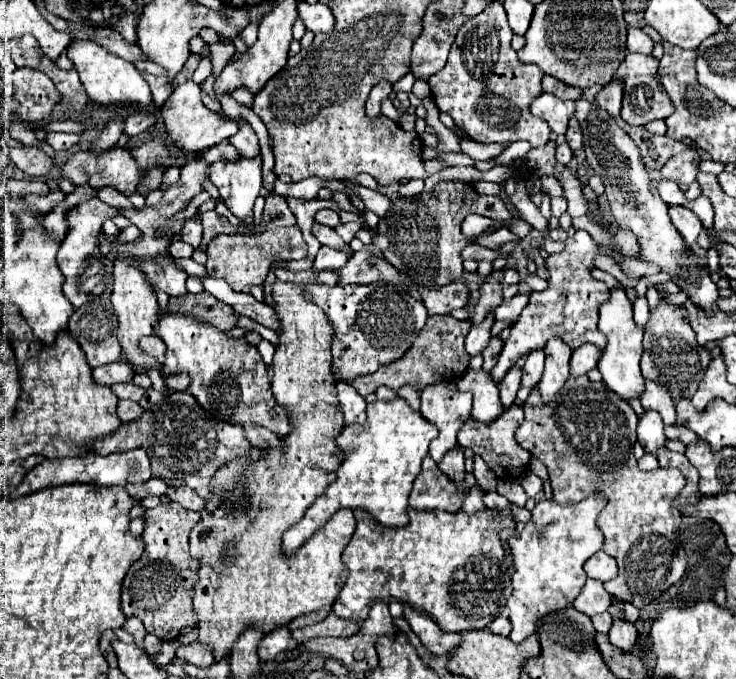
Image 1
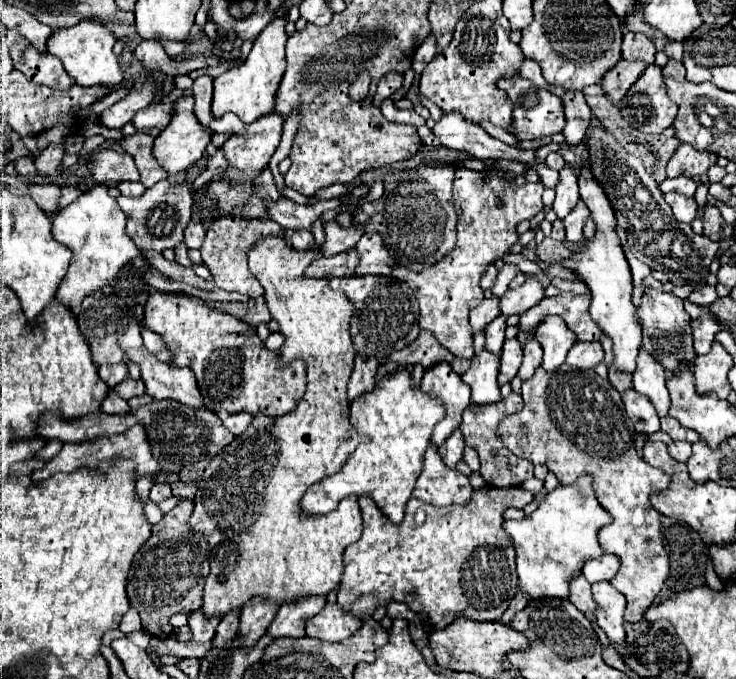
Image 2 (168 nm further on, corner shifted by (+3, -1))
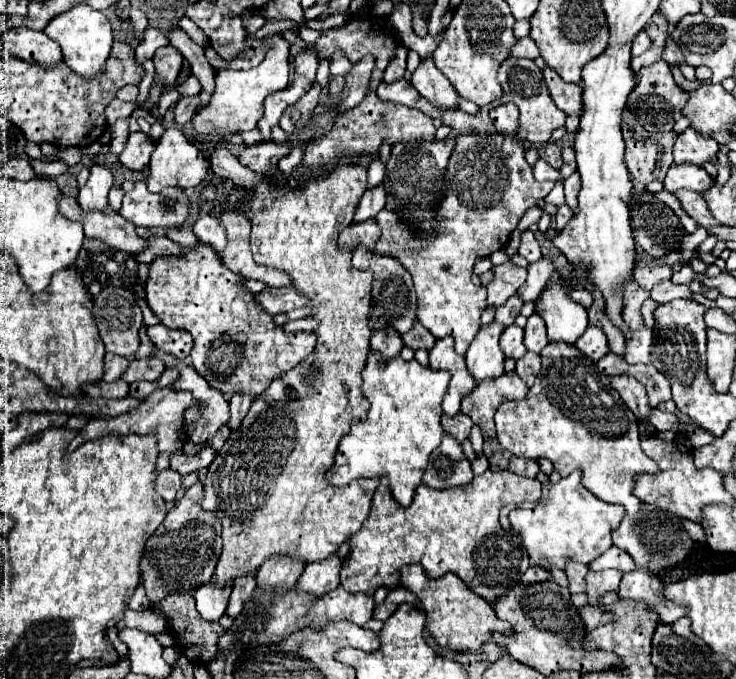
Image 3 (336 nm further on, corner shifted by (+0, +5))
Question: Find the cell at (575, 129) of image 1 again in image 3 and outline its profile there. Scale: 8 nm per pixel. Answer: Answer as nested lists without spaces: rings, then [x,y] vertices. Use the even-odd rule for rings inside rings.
[[[548,66],[542,70],[542,74],[544,74],[544,80],[548,84],[548,90],[550,90],[550,96],[552,96],[554,104],[570,116],[580,116],[582,114],[582,86],[564,82]]]

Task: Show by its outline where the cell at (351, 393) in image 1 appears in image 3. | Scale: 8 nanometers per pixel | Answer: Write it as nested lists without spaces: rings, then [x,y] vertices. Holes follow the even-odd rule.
[[[384,330],[384,332],[374,332],[372,334],[372,352],[378,352],[380,356],[384,358],[394,358],[400,354],[404,342],[400,338],[398,332],[392,332],[392,330]]]

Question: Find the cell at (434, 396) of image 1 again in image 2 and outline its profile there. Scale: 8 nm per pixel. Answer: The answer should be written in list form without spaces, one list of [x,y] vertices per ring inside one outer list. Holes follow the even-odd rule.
[[[439,362],[425,372],[421,380],[421,392],[433,394],[445,406],[445,418],[435,426],[431,436],[431,444],[439,448],[449,438],[449,434],[459,428],[461,414],[471,404],[471,390],[447,362]]]

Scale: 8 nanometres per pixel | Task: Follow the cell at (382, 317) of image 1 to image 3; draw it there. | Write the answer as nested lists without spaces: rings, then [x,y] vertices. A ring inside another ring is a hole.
[[[360,248],[354,252],[354,266],[370,268],[374,272],[374,282],[372,282],[374,306],[372,306],[370,328],[374,332],[388,330],[388,328],[394,328],[400,334],[408,332],[412,324],[416,322],[416,292],[414,292],[414,284],[408,270],[404,270],[404,266],[396,258],[374,254],[368,248]]]

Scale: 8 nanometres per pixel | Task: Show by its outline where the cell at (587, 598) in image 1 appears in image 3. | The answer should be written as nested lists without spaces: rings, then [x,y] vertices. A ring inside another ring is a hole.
[[[568,560],[564,572],[568,576],[568,582],[570,582],[568,588],[570,588],[572,594],[578,594],[578,592],[584,592],[586,590],[586,582],[584,582],[584,576],[588,572],[588,566],[586,564],[578,564],[578,562]]]

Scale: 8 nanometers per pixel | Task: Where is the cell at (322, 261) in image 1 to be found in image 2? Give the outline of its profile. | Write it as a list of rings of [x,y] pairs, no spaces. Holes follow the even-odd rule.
[[[329,222],[325,226],[327,240],[321,246],[321,254],[343,254],[345,250],[355,248],[355,244],[361,238],[361,232],[351,226],[351,228],[341,228],[337,222]]]

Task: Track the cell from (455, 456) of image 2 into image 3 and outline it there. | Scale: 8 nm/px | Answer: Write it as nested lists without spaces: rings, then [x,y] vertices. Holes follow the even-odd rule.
[[[460,412],[460,416],[442,416],[442,426],[444,426],[444,430],[448,434],[456,436],[458,442],[462,442],[462,440],[466,440],[470,436],[470,428],[474,424],[472,424],[472,420],[468,416],[464,416]]]

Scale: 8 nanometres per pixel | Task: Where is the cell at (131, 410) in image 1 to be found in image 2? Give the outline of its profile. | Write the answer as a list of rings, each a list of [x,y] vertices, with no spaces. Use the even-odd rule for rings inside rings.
[[[111,392],[111,394],[105,398],[101,410],[103,410],[105,414],[127,414],[127,412],[129,412],[129,404],[127,404],[127,400],[123,400],[123,398],[119,398],[117,394]]]

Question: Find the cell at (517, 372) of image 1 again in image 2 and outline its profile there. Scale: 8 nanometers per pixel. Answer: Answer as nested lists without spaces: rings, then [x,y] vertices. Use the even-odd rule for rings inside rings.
[[[517,338],[505,340],[503,354],[501,354],[501,368],[499,368],[499,386],[511,382],[517,376],[517,370],[521,366],[521,358],[523,358],[523,352],[521,352]]]

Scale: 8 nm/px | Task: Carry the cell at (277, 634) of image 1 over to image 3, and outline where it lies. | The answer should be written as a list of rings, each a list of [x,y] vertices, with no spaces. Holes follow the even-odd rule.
[[[332,554],[328,560],[320,560],[320,564],[308,564],[296,584],[296,590],[310,592],[314,596],[328,594],[340,584],[340,568],[342,560],[338,554]]]

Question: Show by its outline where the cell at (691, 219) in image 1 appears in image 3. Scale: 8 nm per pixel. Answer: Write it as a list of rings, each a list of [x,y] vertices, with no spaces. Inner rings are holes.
[[[672,164],[666,178],[664,190],[676,192],[680,188],[690,188],[696,192],[706,192],[712,186],[712,178],[700,166],[694,164]]]

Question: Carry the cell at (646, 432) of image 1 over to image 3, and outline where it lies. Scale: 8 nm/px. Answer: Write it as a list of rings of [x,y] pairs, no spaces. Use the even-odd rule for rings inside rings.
[[[612,376],[610,378],[612,388],[622,396],[624,404],[638,416],[640,422],[646,422],[650,406],[648,406],[648,396],[646,396],[646,388],[634,378],[634,376]]]

